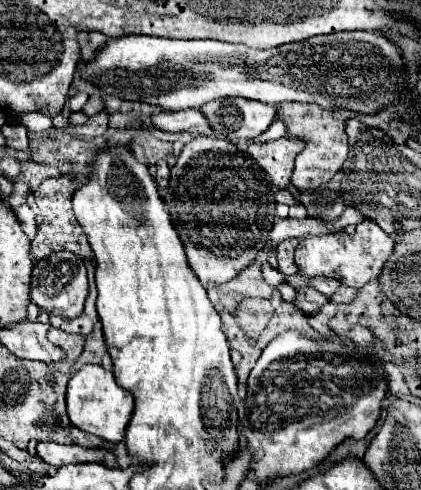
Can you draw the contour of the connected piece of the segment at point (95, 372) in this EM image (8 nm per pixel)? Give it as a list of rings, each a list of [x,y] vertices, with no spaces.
[[[84,365],[74,377],[68,381],[68,415],[74,427],[80,427],[86,433],[102,437],[112,443],[122,443],[126,425],[134,411],[134,399],[130,391],[124,391],[116,385],[114,375],[106,371],[102,365]]]

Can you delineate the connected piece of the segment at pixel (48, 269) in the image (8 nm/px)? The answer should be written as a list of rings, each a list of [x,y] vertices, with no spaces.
[[[58,251],[50,255],[48,259],[42,259],[34,265],[32,271],[32,301],[50,313],[56,313],[60,317],[72,319],[78,317],[84,309],[84,301],[88,297],[88,277],[86,277],[86,265],[78,255],[72,255],[68,251]]]

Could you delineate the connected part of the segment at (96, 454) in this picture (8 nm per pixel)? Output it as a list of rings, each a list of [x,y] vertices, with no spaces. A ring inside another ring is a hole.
[[[38,443],[38,457],[50,467],[64,467],[72,463],[100,463],[104,467],[116,467],[116,455],[100,449],[84,449],[80,445],[58,445],[58,443]]]

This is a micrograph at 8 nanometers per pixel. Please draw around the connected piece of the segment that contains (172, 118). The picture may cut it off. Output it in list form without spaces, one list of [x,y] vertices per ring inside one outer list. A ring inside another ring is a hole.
[[[198,109],[160,111],[160,113],[154,113],[150,119],[152,119],[152,127],[160,131],[168,131],[168,133],[180,133],[180,131],[188,131],[190,135],[212,135],[214,133]]]

